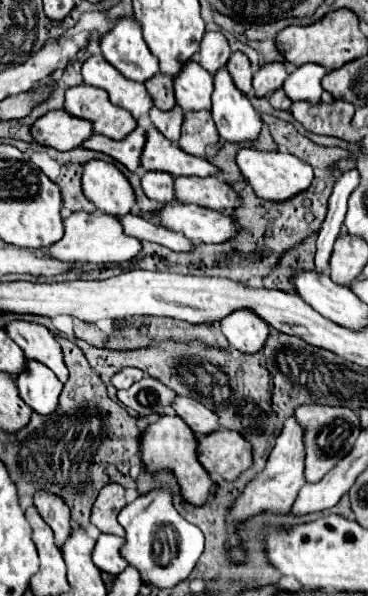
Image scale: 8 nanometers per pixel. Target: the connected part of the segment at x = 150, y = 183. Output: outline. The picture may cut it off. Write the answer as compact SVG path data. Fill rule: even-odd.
M145 172L141 178L141 186L147 198L155 198L161 204L173 200L173 176L167 172Z

